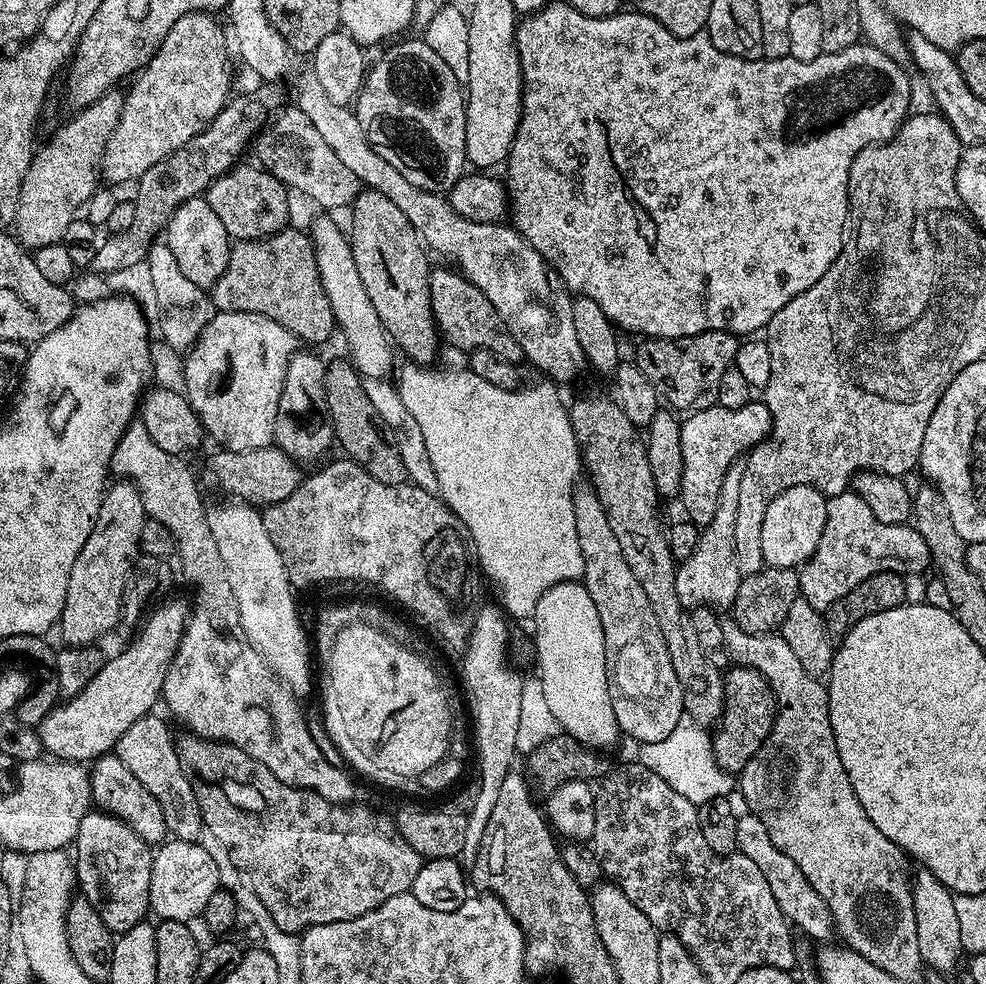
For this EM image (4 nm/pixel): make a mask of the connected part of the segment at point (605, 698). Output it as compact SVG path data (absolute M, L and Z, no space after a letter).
M568 580L565 584L556 584L542 598L536 607L536 652L540 655L538 677L546 694L547 705L557 719L559 727L567 735L573 736L587 748L601 750L608 748L622 733L616 724L611 692L608 689L606 670L606 645L603 642L602 624L599 622L597 607L584 588L583 583Z

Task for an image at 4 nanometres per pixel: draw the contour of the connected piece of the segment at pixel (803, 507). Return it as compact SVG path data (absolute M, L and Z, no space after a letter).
M809 484L790 486L790 490L782 490L770 506L766 506L766 519L762 521L762 558L770 568L799 569L818 550L818 538L822 538L822 530L826 526L826 502L828 496L819 492Z

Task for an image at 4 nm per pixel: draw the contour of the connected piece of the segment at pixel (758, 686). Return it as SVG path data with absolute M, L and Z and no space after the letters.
M732 666L723 673L724 677L724 713L714 728L712 749L714 758L722 770L738 774L758 754L762 742L770 734L776 720L776 696L768 680L758 674L758 670L743 666Z

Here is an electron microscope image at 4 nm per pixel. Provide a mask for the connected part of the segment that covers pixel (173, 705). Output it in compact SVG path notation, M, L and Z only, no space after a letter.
M140 418L133 419L129 424L112 455L111 471L115 475L117 472L120 475L117 477L125 481L135 483L144 503L145 513L168 527L170 534L176 539L178 557L180 556L180 564L184 567L185 574L197 584L196 604L194 600L188 624L184 628L184 637L166 674L163 703L168 703L169 710L178 719L188 719L201 737L223 740L226 744L234 744L246 750L246 754L266 765L282 782L302 788L305 792L316 792L331 804L347 805L353 799L351 778L338 765L331 764L324 757L323 750L316 745L316 740L296 705L299 704L297 697L281 683L276 673L268 667L268 663L260 657L255 646L244 636L238 602L234 602L234 590L230 590L230 578L224 573L222 554L218 554L218 545L215 544L214 534L210 530L208 508L200 497L196 476L186 460L162 450L147 432Z

